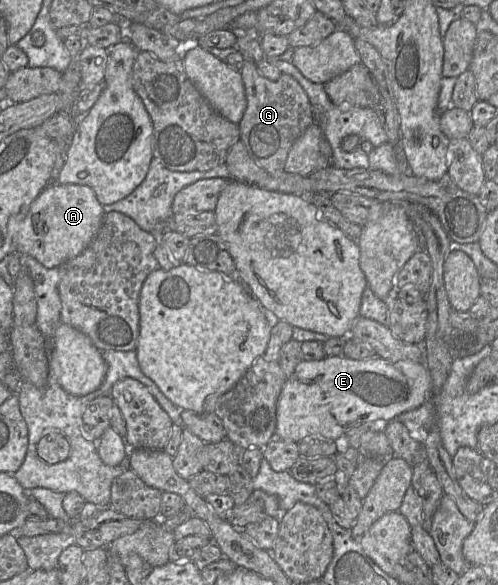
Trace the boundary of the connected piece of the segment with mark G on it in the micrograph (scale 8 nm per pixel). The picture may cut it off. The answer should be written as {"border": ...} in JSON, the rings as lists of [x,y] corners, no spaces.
{"border":[[[244,58],[240,70],[247,107],[239,122],[240,140],[251,159],[271,176],[284,172],[288,152],[300,135],[314,123],[306,92],[291,75],[282,73],[273,81],[258,72],[252,60]]]}

